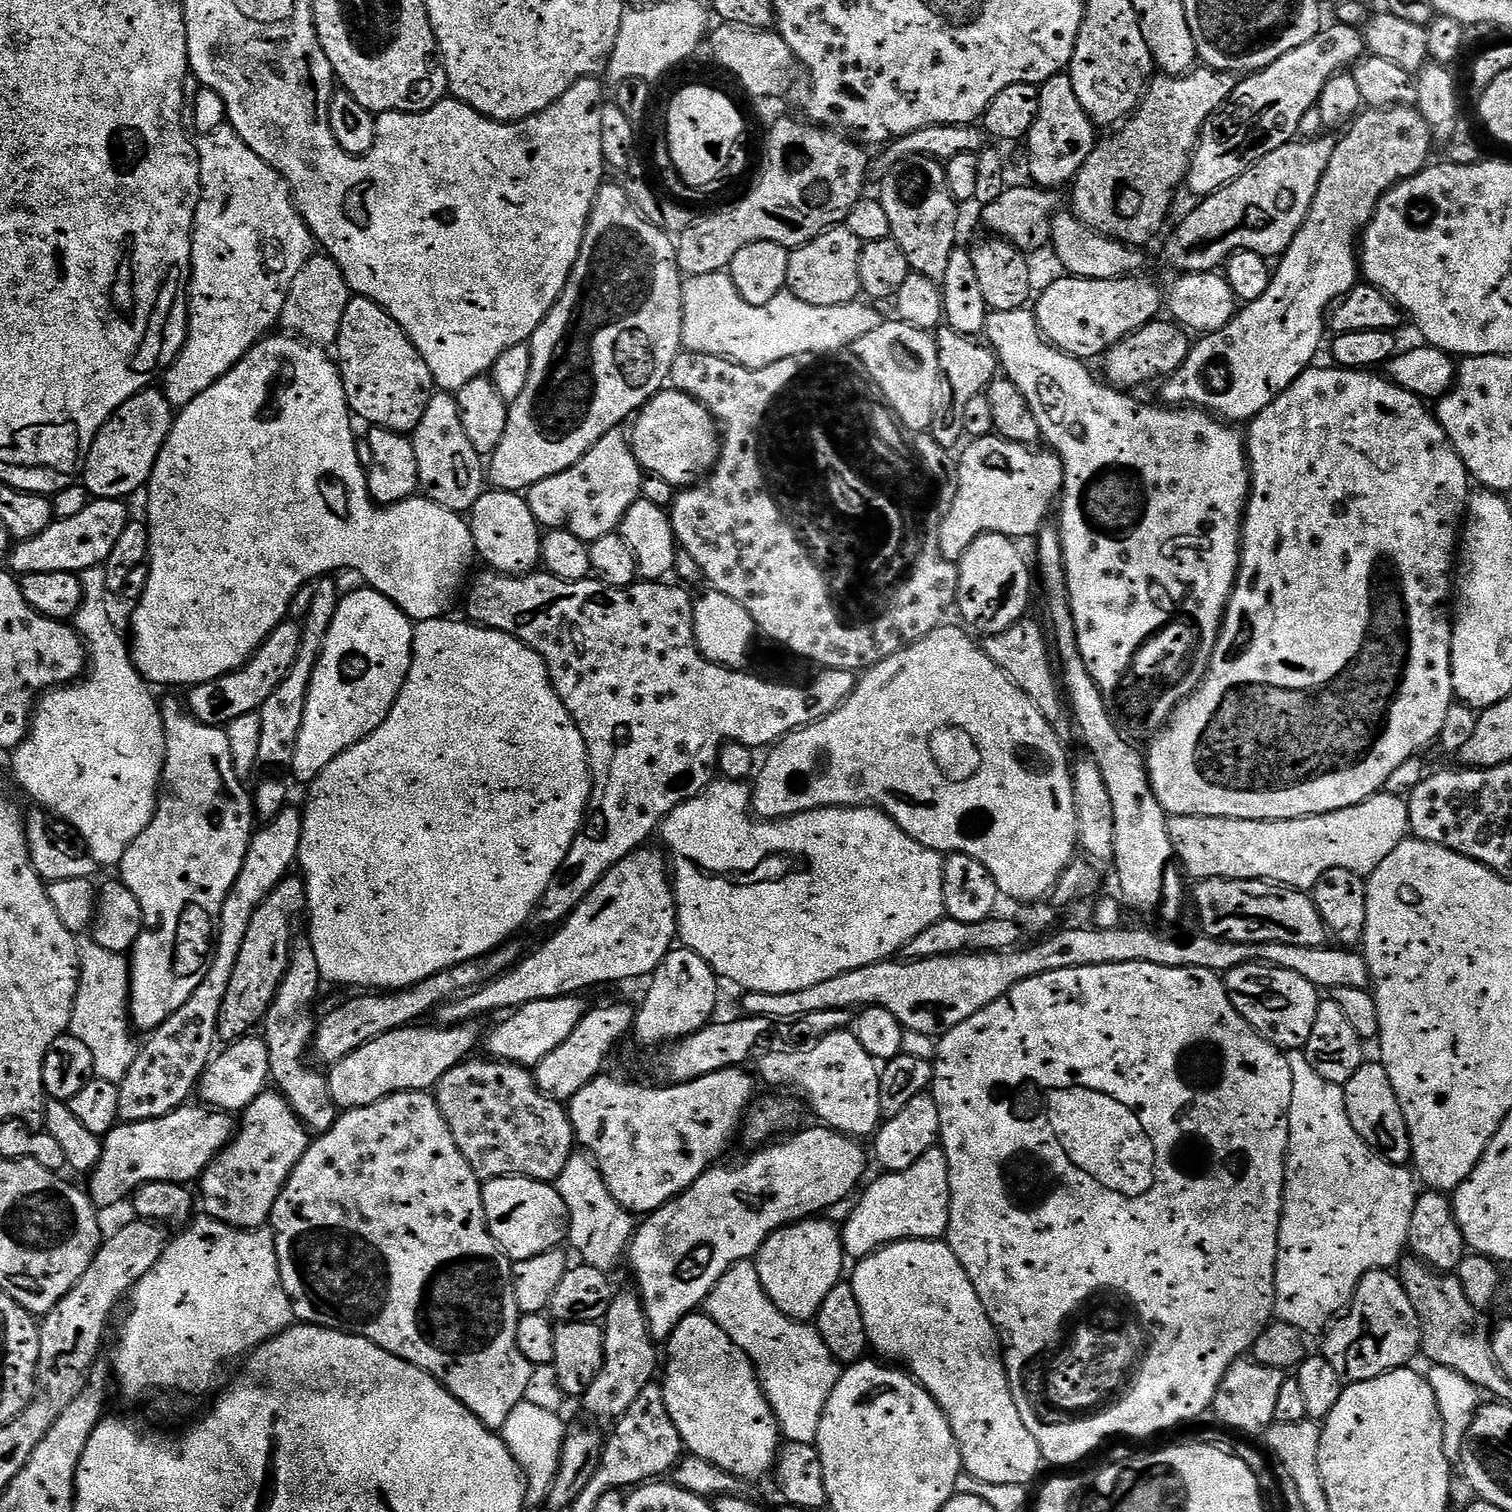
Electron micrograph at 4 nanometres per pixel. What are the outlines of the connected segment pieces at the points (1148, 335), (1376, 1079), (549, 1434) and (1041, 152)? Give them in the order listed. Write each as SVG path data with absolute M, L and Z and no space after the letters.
M1157 318L1152 323L1142 326L1137 332L1131 332L1125 340L1119 340L1102 357L1107 383L1121 390L1136 390L1139 384L1152 380L1155 376L1167 378L1177 372L1186 362L1190 340L1185 329L1175 323L1167 324L1164 318Z
M1364 1063L1358 1074L1354 1074L1354 1078L1342 1087L1346 1098L1346 1114L1350 1114L1354 1130L1358 1130L1360 1137L1382 1158L1407 1165L1412 1158L1410 1130L1406 1126L1406 1114L1402 1114L1398 1094L1394 1094L1394 1086L1390 1086L1390 1074L1386 1074L1383 1064Z
M523 1400L521 1404L514 1406L514 1410L510 1410L506 1426L502 1429L502 1439L524 1471L526 1504L529 1509L536 1508L539 1504L547 1505L548 1495L554 1486L566 1435L566 1427L564 1428L560 1418L560 1412L542 1410L541 1407Z
M1049 75L1039 85L1038 110L1026 137L1028 172L1036 182L1044 182L1040 180L1068 182L1075 177L1088 155L1092 153L1092 149L1096 147L1098 135L1096 136L1097 129L1092 120L1082 110L1067 75L1051 76Z

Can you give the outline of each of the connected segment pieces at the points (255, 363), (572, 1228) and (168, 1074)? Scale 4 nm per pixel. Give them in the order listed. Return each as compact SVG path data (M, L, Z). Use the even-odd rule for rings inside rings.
M269 334L263 340L257 342L250 351L247 352L241 360L229 370L225 376L220 377L218 382L214 382L214 386L210 386L202 394L198 394L198 398L194 398L189 404L183 405L179 409L178 415L172 421L172 429L166 438L166 442L162 446L162 450L158 454L158 462L154 466L151 478L148 479L146 485L146 493L148 492L148 517L146 523L148 525L148 537L150 538L150 546L148 547L148 581L146 582L146 590L140 595L140 599L135 601L132 612L132 636L130 632L130 651L132 660L136 664L136 669L140 671L140 675L144 677L149 685L155 684L184 684L183 686L191 686L193 684L205 684L211 680L222 678L226 674L230 674L234 670L244 667L249 658L257 652L262 645L268 640L268 635L273 632L278 625L285 623L286 617L289 615L292 607L292 600L298 594L298 590L302 590L302 586L313 583L321 578L327 577L329 574L336 574L339 568L353 568L358 575L361 576L363 583L367 587L377 590L386 590L386 594L398 607L408 615L409 620L419 622L422 620L439 620L447 617L448 612L452 608L452 603L456 600L456 595L465 587L466 581L469 579L468 571L472 568L472 559L477 559L478 553L476 550L476 543L472 537L472 530L469 521L465 519L459 512L451 512L442 506L438 506L433 500L427 498L413 498L411 500L403 500L397 504L389 504L381 506L373 500L370 490L368 489L368 474L366 466L358 458L358 450L356 449L356 442L358 433L352 429L352 420L354 421L354 413L348 406L348 399L346 398L346 390L344 383L340 377L340 370L337 361L331 355L328 356L322 349L316 348L315 343L305 342L303 339L292 336L275 336L276 334Z
M574 1152L567 1162L562 1174L554 1182L554 1186L559 1192L559 1196L566 1204L568 1210L568 1242L580 1254L579 1259L595 1269L611 1273L617 1266L618 1262L623 1261L631 1245L632 1237L635 1235L636 1221L633 1213L625 1210L624 1207L610 1194L609 1188L605 1184L603 1176L597 1167L595 1160L584 1152Z
M285 808L276 819L260 826L264 828L257 827L253 831L242 870L238 870L238 878L234 878L234 886L230 886L226 902L222 902L212 965L210 970L206 970L206 978L202 978L202 986L198 986L198 990L186 998L186 1003L178 1006L178 1010L174 1010L174 1014L162 1022L162 1026L151 1029L149 1036L152 1037L145 1044L143 1041L134 1058L134 1066L130 1066L126 1078L118 1085L118 1114L123 1123L162 1118L175 1108L185 1107L189 1103L188 1095L197 1091L217 1051L218 1014L222 1010L222 998L226 998L230 978L234 978L234 962L238 962L250 918L254 918L254 912L262 906L264 899L293 871L300 855L304 816L296 813L294 808Z

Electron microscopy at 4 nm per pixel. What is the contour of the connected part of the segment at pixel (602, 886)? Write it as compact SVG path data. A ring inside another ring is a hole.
M645 846L622 858L622 862L612 867L598 886L582 898L580 905L549 935L553 936L541 948L529 956L527 953L519 963L475 992L441 1006L439 1023L451 1026L472 1022L480 1018L476 1016L484 1016L487 1012L504 1014L530 1002L574 996L595 984L651 977L678 936L670 864L665 853L660 852Z

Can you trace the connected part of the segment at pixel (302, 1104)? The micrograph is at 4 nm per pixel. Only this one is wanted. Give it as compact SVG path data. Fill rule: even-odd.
M311 943L298 944L291 949L288 969L278 986L278 994L270 1010L264 1015L262 1039L270 1054L271 1083L288 1099L288 1105L309 1133L319 1134L330 1131L334 1126L338 1109L330 1094L327 1075L319 1067L316 1069L304 1064L304 1059L310 1056L310 1045L316 1034L318 1016L317 1013L312 1013L312 1007L316 1004L322 977Z

